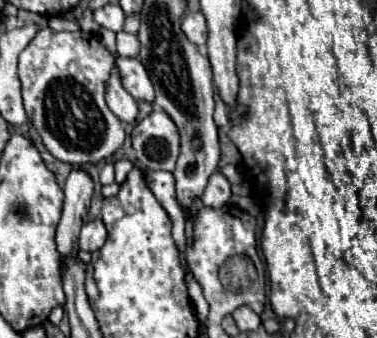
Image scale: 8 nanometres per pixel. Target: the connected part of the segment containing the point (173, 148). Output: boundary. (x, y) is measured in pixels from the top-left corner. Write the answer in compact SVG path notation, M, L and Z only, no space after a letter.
M154 109L136 123L130 133L136 159L144 171L172 171L180 153L180 137L176 125L162 111Z

